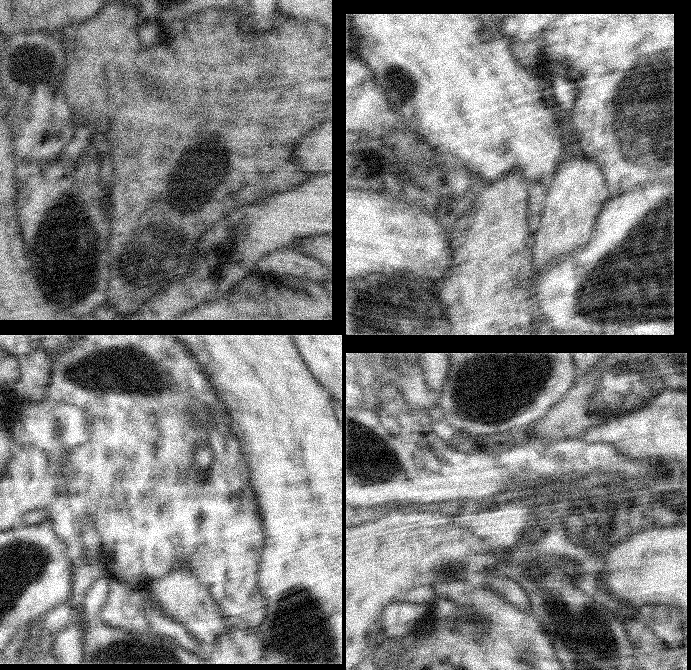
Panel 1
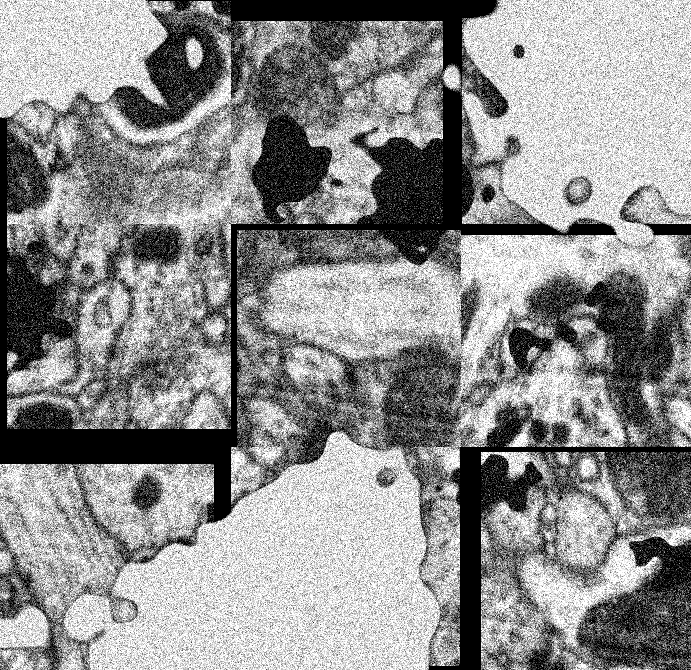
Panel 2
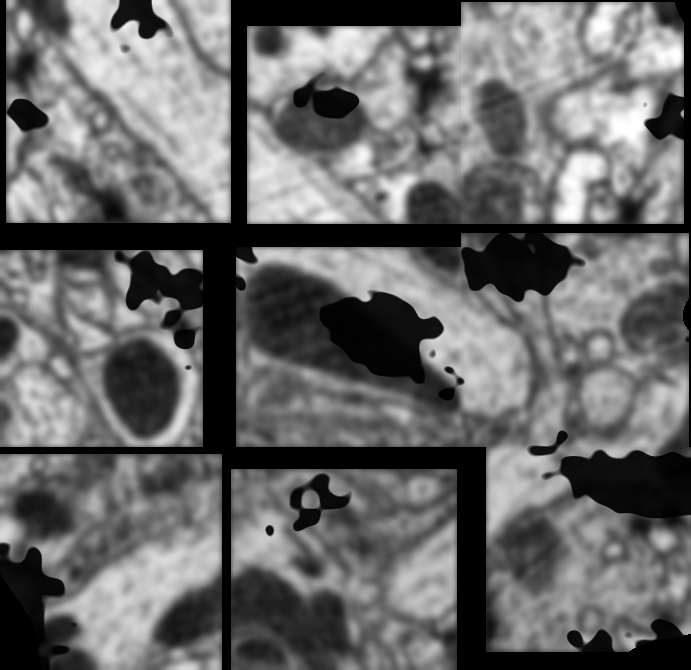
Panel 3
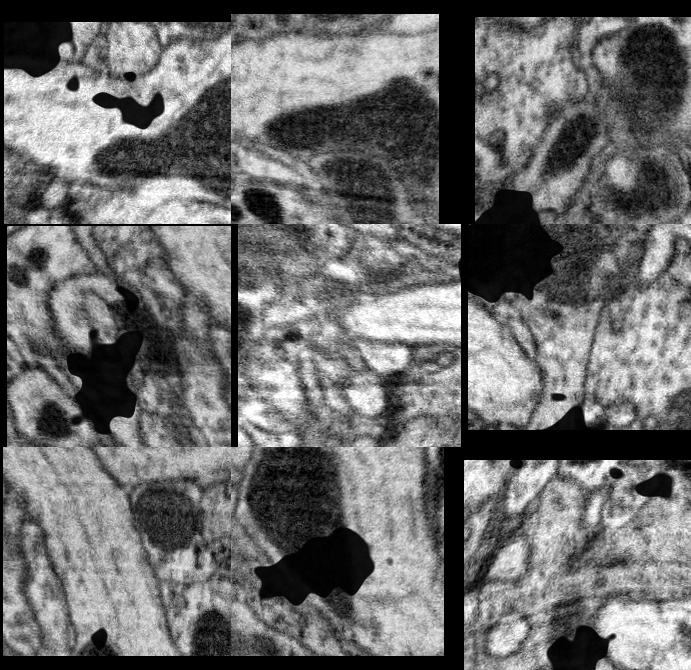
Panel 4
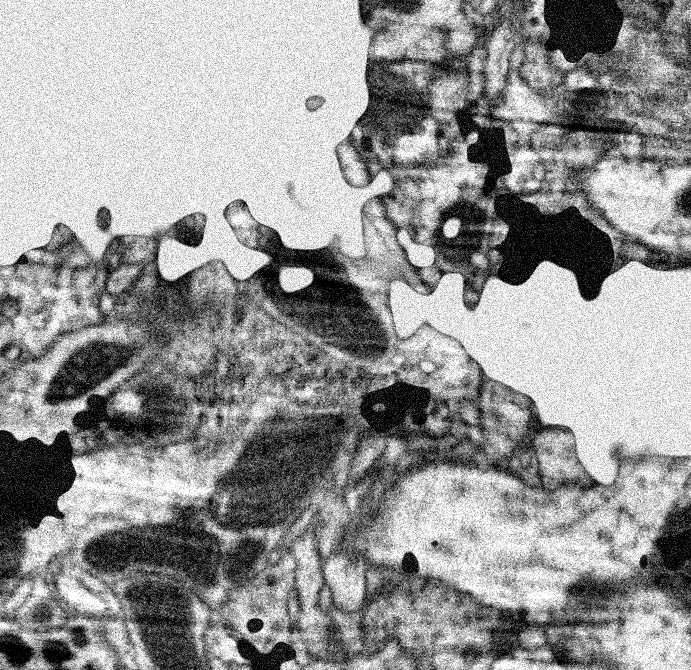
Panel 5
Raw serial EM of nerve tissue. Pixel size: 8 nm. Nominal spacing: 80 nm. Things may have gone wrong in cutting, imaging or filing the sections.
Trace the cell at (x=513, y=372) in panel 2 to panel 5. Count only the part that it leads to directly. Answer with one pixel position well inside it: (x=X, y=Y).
(x=89, y=605)

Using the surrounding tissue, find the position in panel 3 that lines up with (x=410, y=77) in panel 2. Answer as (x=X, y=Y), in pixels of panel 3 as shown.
(x=595, y=131)

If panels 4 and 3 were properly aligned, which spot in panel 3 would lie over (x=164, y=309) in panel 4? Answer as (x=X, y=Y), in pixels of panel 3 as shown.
(x=115, y=162)

